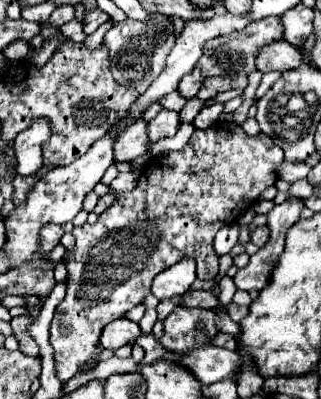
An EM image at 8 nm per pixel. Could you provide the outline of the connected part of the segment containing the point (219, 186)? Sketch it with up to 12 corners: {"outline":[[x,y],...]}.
{"outline":[[235,122],[151,158],[73,228],[57,378],[273,186],[283,150]]}

